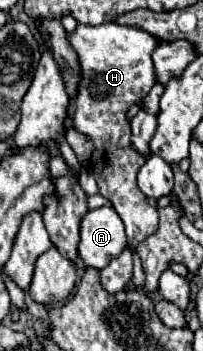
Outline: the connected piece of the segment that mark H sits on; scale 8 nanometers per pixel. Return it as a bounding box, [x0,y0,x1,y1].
[67,22,159,248]

